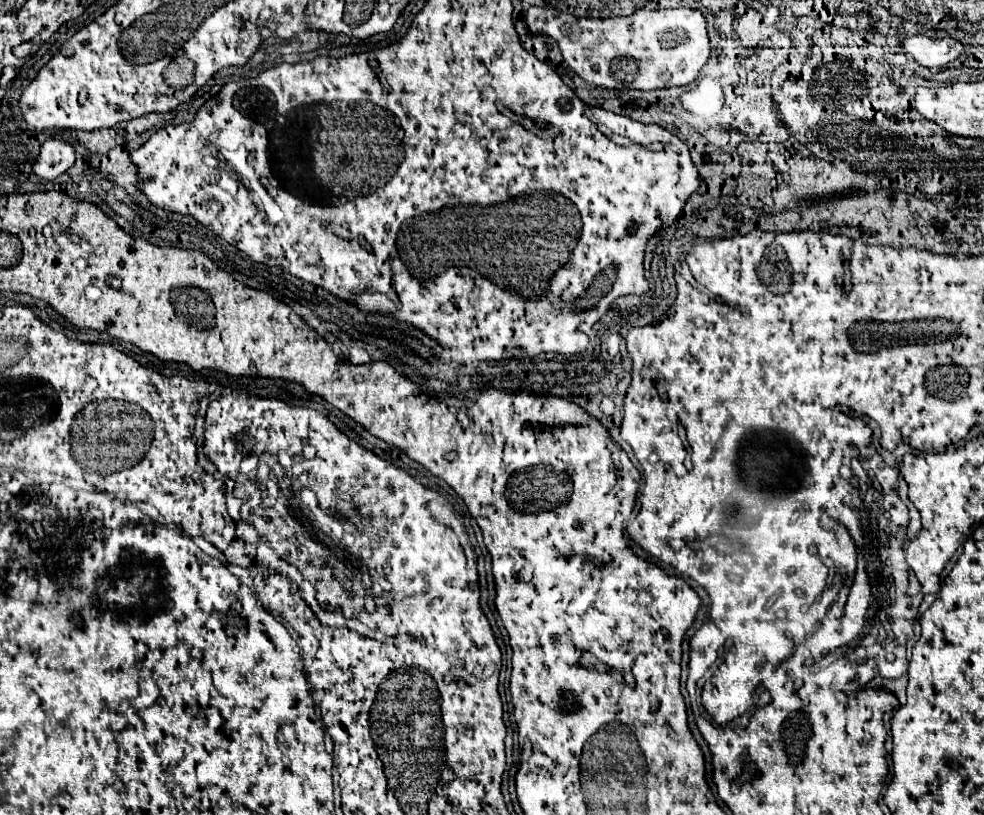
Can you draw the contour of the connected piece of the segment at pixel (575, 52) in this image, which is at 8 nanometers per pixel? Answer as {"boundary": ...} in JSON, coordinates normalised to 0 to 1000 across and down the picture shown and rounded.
{"boundary":[[[535,9],[535,28],[541,40],[551,40],[561,45],[571,63],[573,75],[600,104],[612,109],[679,109],[679,107],[697,107],[701,104],[713,80],[722,70],[722,50],[717,38],[717,23],[707,11],[673,11],[673,13],[657,13],[650,11],[640,21],[616,21],[616,23],[600,23],[600,21],[583,21],[557,9]]]}

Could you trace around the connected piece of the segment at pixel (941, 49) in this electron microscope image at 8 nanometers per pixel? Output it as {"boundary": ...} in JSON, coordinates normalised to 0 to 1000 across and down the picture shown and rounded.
{"boundary":[[[939,43],[921,45],[915,50],[917,65],[927,67],[933,80],[937,82],[961,82],[967,77],[980,60],[972,48],[959,45],[959,48],[945,48]]]}

